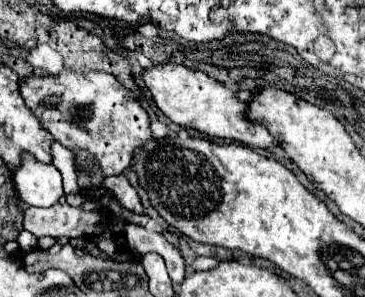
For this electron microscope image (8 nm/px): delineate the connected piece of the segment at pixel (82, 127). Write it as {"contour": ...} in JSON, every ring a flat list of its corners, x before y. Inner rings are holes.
{"contour":[[64,69,60,75,28,77,20,85,24,101,40,117,42,125,60,141,66,149,88,149,104,169,104,175,120,175,130,167,132,157,152,139,150,117,140,101,110,73,102,71,70,71],[48,95,60,95,62,105,44,109,40,101]]}

